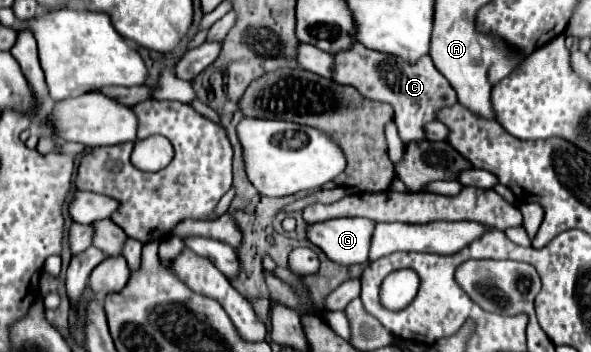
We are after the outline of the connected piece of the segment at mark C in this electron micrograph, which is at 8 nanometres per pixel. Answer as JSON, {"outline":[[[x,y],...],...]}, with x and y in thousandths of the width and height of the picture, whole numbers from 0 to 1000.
{"outline":[[[606,119],[596,136],[565,153],[565,210],[562,227],[572,239],[599,244],[616,278],[653,290],[667,307],[667,347],[673,358],[680,403],[714,398],[717,352],[738,335],[738,318],[751,301],[772,295],[772,261],[758,239],[758,227],[734,193],[728,159],[714,159],[707,176],[694,182],[663,153],[646,153],[626,142]]]}

